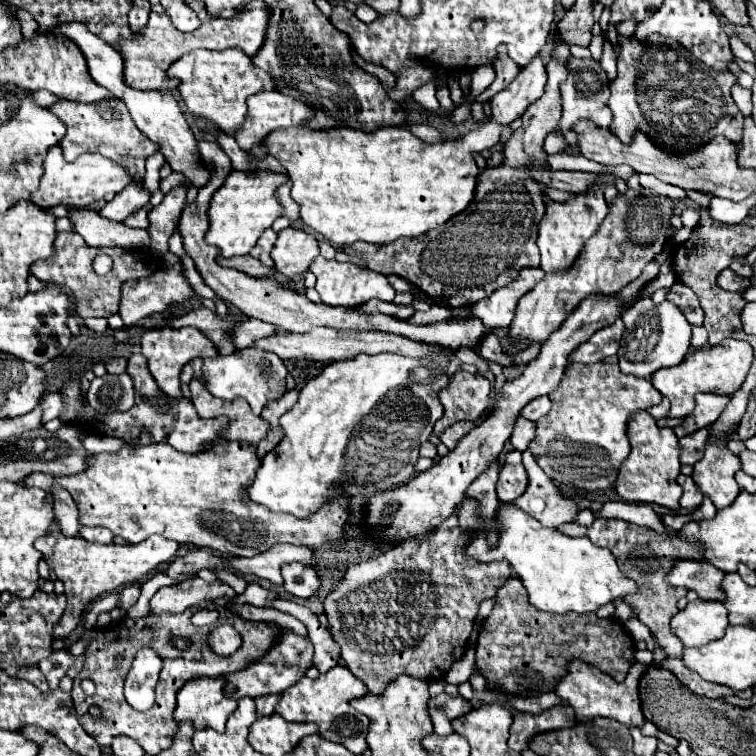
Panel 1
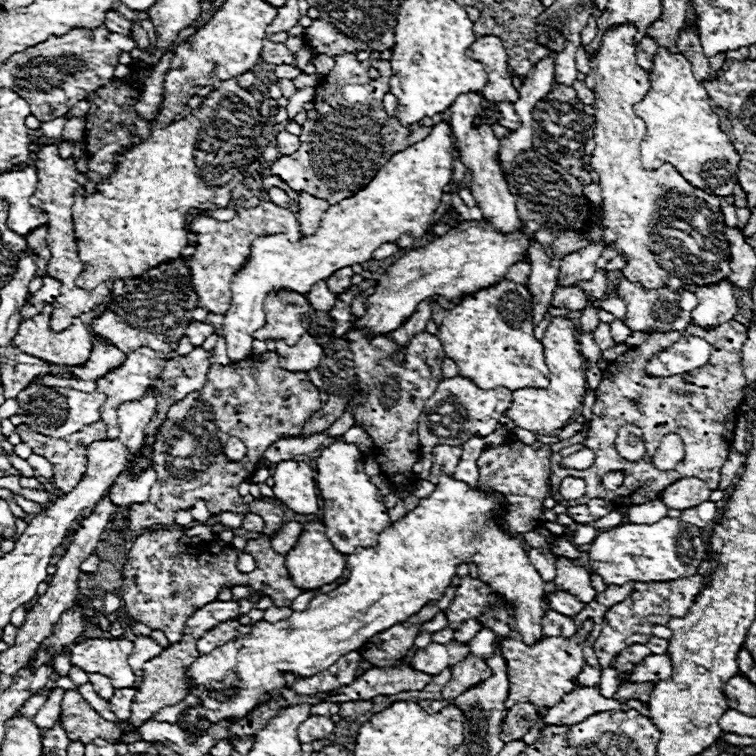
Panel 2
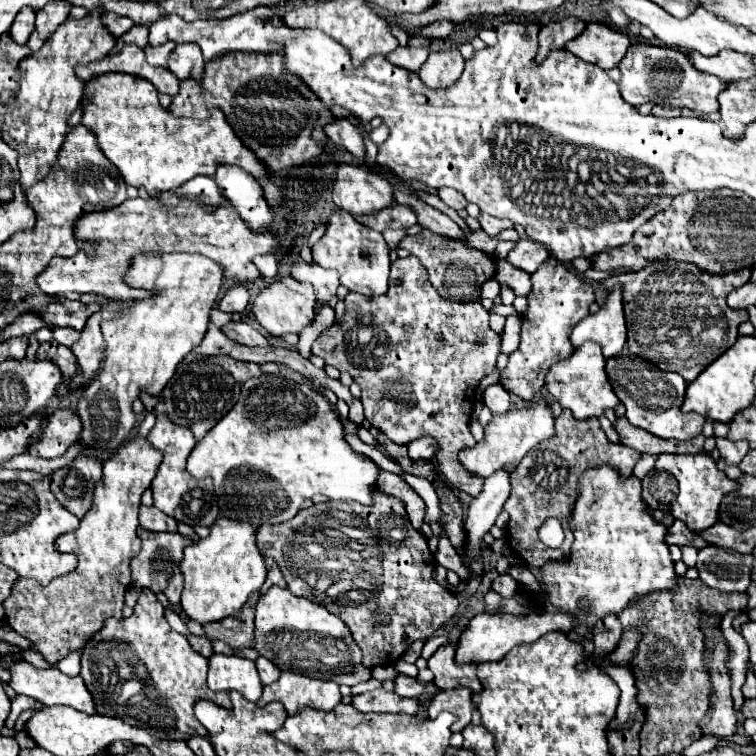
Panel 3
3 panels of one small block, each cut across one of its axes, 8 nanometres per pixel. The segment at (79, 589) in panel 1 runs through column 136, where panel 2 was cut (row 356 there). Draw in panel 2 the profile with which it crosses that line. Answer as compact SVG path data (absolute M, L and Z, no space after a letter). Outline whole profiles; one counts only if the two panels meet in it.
M556 316L552 318L552 324L544 332L542 338L544 346L544 362L550 368L550 386L548 388L520 388L512 396L512 404L506 410L508 420L512 420L518 428L530 430L530 432L552 432L562 428L576 408L582 404L586 394L586 376L584 376L584 356L576 348L576 326Z

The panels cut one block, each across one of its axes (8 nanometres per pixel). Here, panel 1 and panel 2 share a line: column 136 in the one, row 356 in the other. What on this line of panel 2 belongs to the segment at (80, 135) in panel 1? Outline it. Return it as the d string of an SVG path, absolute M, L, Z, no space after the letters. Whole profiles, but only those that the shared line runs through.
M138 348L138 350L134 350L134 352L128 354L128 362L124 362L124 366L120 366L120 370L112 370L112 374L108 374L108 378L100 378L98 380L98 392L104 392L108 396L106 404L100 409L100 420L108 424L107 439L113 440L117 438L120 432L116 420L118 406L124 404L124 402L138 400L146 392L146 388L152 382L152 378L160 376L160 372L164 370L164 362L166 362L166 356L164 354L154 352L150 348Z

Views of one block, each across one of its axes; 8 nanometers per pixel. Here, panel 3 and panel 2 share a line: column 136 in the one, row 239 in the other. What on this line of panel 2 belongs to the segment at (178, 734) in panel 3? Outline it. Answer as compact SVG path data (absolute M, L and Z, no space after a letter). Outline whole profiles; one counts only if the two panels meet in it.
M620 26L616 30L608 30L602 38L602 46L598 54L590 60L592 70L586 76L588 88L596 94L594 108L596 108L596 148L592 152L592 168L600 176L600 188L602 188L602 240L590 242L588 248L582 252L574 252L564 256L560 266L558 284L562 286L574 286L578 280L590 280L596 271L596 261L606 246L616 246L618 254L626 258L624 276L630 282L640 282L648 288L660 288L662 282L672 282L674 290L680 290L684 284L696 284L696 286L710 286L720 280L728 280L730 270L730 242L724 234L724 218L720 212L720 200L716 196L706 194L704 190L696 190L692 184L686 184L684 178L672 168L662 166L658 170L644 170L640 162L640 142L646 136L646 124L642 118L638 118L632 110L640 98L650 88L648 72L638 66L636 62L636 40L634 40L636 28L634 26Z

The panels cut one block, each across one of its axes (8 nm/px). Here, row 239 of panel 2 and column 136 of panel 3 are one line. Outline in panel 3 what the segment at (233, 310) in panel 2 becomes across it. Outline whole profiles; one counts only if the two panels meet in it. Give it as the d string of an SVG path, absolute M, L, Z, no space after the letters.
M144 254L144 256L132 258L132 266L126 274L126 282L132 286L148 288L154 292L154 296L148 300L132 302L128 306L128 312L124 312L118 320L102 322L102 334L106 340L104 364L98 376L86 386L76 406L76 412L82 420L80 442L90 450L102 450L100 446L120 448L136 428L136 414L132 410L132 402L140 398L142 392L150 396L158 396L168 384L168 380L172 378L172 374L176 372L176 366L184 360L184 356L202 342L210 322L212 306L222 286L222 268L200 254L162 254L162 256Z

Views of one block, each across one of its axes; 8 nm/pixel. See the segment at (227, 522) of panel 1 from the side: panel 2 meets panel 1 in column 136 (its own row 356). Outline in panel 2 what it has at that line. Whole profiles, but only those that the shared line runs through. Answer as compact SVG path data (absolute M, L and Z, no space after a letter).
M502 280L496 286L484 288L472 298L464 298L460 306L454 310L444 310L440 306L432 306L432 320L438 324L436 336L440 338L446 358L454 360L458 372L472 380L482 390L492 390L496 386L506 386L508 390L520 388L544 388L548 386L548 368L542 356L542 344L534 336L534 322L532 322L532 302L528 298L528 290L522 284Z

